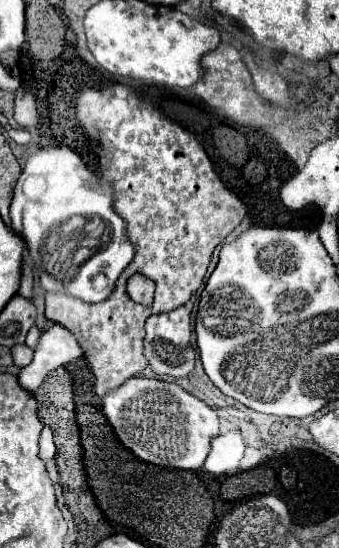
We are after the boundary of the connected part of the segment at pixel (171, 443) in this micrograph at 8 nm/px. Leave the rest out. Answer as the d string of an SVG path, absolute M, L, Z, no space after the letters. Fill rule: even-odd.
M132 377L118 389L106 393L104 413L118 439L142 461L188 471L196 471L204 465L210 441L218 435L220 427L216 411L186 389L176 383L144 377Z

